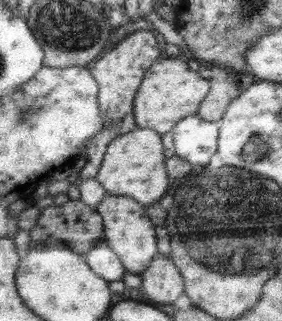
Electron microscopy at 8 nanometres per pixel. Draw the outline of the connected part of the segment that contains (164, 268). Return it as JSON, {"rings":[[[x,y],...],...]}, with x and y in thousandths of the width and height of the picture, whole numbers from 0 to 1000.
{"rings":[[[560,791],[500,850],[493,900],[532,922],[535,944],[613,947],[649,894],[645,857],[592,794]]]}

